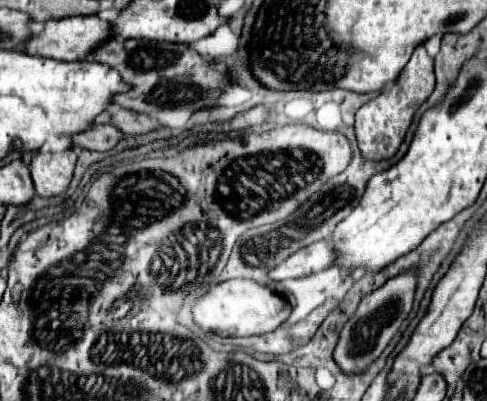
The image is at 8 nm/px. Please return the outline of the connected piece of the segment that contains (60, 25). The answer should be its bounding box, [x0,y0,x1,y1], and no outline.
[18,16,110,60]

